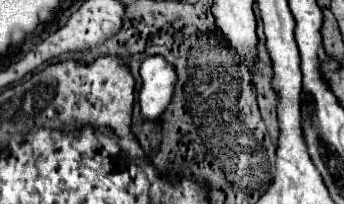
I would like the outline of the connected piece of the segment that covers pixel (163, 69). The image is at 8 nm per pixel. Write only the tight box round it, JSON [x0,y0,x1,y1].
[141,57,175,121]

